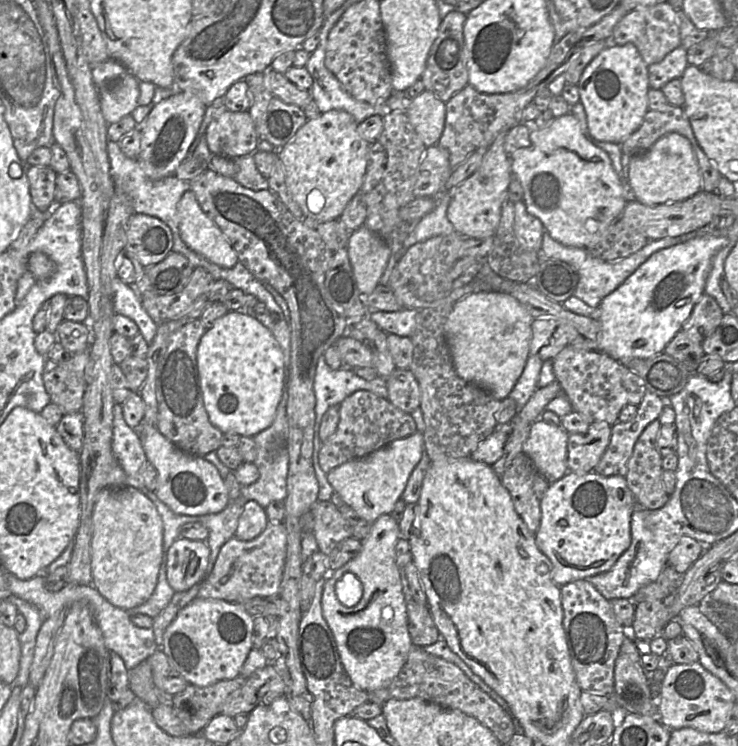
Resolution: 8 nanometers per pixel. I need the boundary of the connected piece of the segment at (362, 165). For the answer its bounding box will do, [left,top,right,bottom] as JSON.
[277,110,371,222]

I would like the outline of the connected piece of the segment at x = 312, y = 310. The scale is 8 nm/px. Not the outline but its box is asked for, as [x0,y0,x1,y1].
[190,169,346,722]

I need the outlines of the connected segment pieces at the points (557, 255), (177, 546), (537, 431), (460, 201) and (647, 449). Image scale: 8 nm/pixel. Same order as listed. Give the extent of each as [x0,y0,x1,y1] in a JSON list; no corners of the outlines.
[[541,225,715,308],[167,537,210,592],[522,419,568,484],[447,131,511,239],[625,420,670,510]]

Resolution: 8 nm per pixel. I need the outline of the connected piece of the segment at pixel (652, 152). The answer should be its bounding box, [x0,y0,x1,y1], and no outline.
[628,133,702,206]

